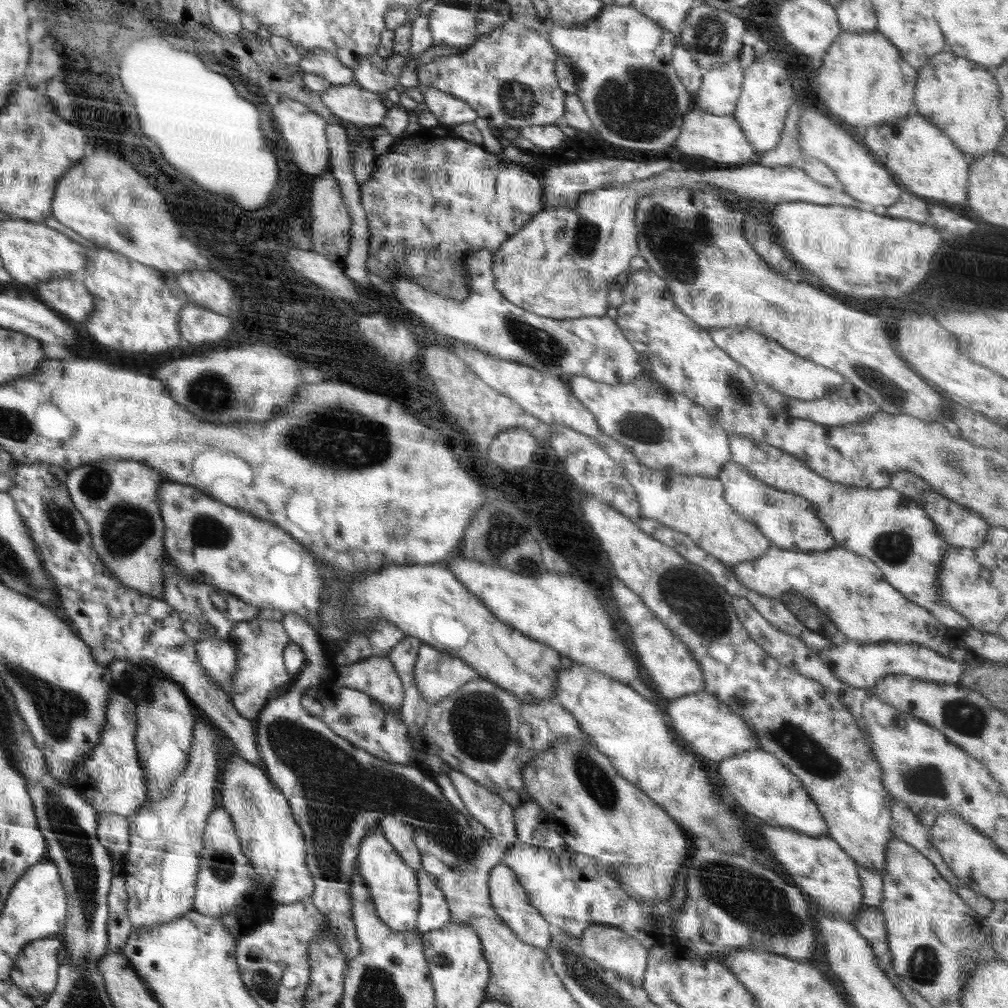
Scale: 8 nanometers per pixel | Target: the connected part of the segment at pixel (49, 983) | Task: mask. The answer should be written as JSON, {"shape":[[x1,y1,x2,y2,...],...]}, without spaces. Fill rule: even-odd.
{"shape":[[47,937,40,941,32,942,28,945,14,962,14,969,11,971,11,980,16,986,21,987,28,995,31,996,50,996,56,988,58,981,58,951,64,946,63,937]]}

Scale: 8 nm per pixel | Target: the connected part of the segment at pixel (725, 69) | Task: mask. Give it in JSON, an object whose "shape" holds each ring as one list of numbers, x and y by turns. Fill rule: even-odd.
{"shape":[[739,58,704,72,700,89,693,94,696,108,716,116,732,115,741,94,743,72]]}

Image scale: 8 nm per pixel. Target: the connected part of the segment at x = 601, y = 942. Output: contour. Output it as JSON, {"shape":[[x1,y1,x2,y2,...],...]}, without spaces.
{"shape":[[596,923,584,930,578,940,582,952,590,960,597,962,604,969,612,970,613,973,616,973,625,982,634,986,643,986,649,950,643,948,635,939,624,935,616,926]]}

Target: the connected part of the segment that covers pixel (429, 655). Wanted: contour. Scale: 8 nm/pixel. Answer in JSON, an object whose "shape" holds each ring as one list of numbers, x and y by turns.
{"shape":[[422,642,414,665,414,678,420,696,428,704,454,694,461,686,478,677,478,672,462,658]]}

